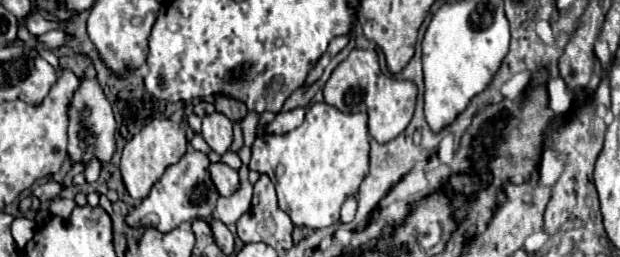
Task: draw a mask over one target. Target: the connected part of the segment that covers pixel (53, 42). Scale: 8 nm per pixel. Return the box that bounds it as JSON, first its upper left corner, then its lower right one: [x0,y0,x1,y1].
[40,29,66,47]

